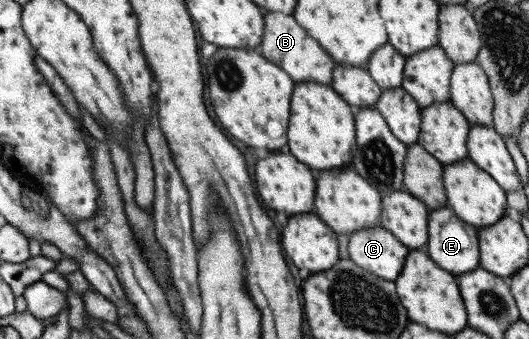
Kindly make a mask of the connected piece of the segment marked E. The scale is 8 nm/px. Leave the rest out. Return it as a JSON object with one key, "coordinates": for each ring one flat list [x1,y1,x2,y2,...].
{"coordinates":[[449,206,429,210,426,227,427,242,424,251,431,260,435,260,435,264,439,264,439,268,457,277,478,266,477,228,459,220]]}

